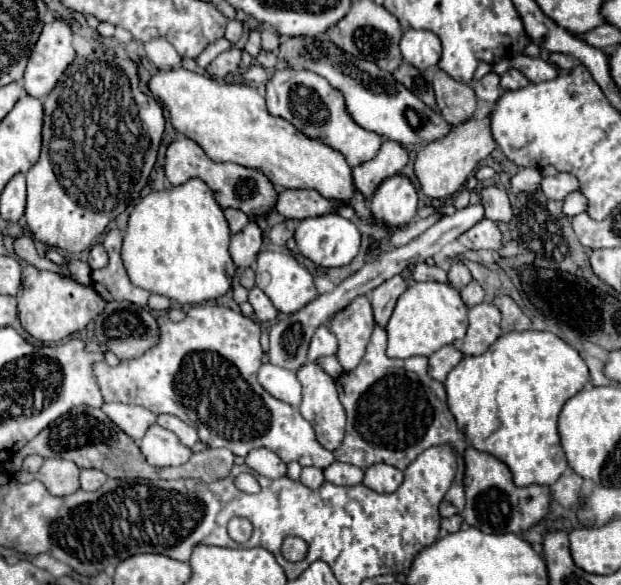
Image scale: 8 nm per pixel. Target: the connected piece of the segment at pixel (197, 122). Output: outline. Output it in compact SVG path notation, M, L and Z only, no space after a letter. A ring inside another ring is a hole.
M182 67L152 75L148 87L164 101L172 127L188 139L194 139L212 161L232 161L258 169L276 187L316 189L324 197L352 205L358 217L372 219L364 197L352 185L352 173L344 155L316 139L304 137L286 119L272 117L266 111L264 97L254 87L244 83L219 83L214 77L198 75Z

